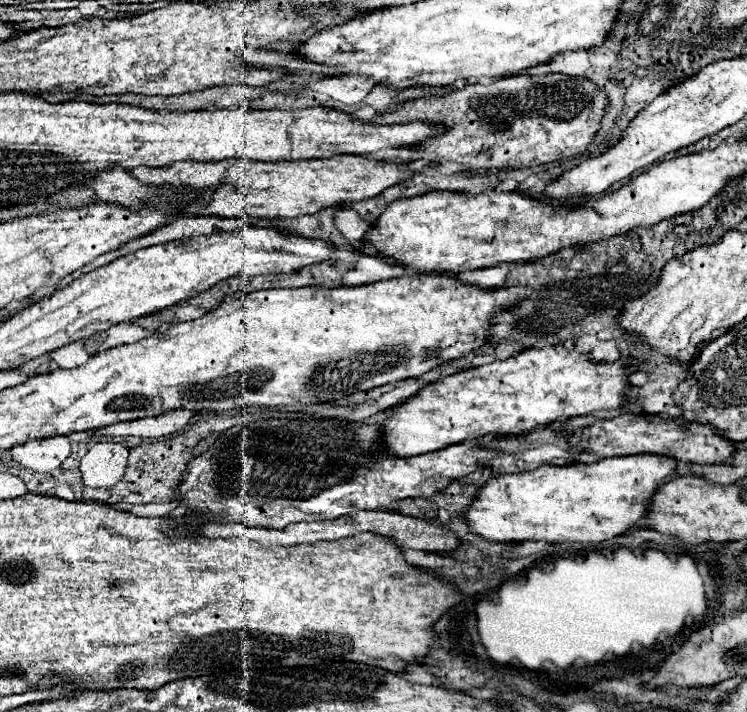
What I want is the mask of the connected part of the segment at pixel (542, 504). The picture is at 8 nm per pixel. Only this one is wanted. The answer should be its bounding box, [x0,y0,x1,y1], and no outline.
[459,454,675,542]

